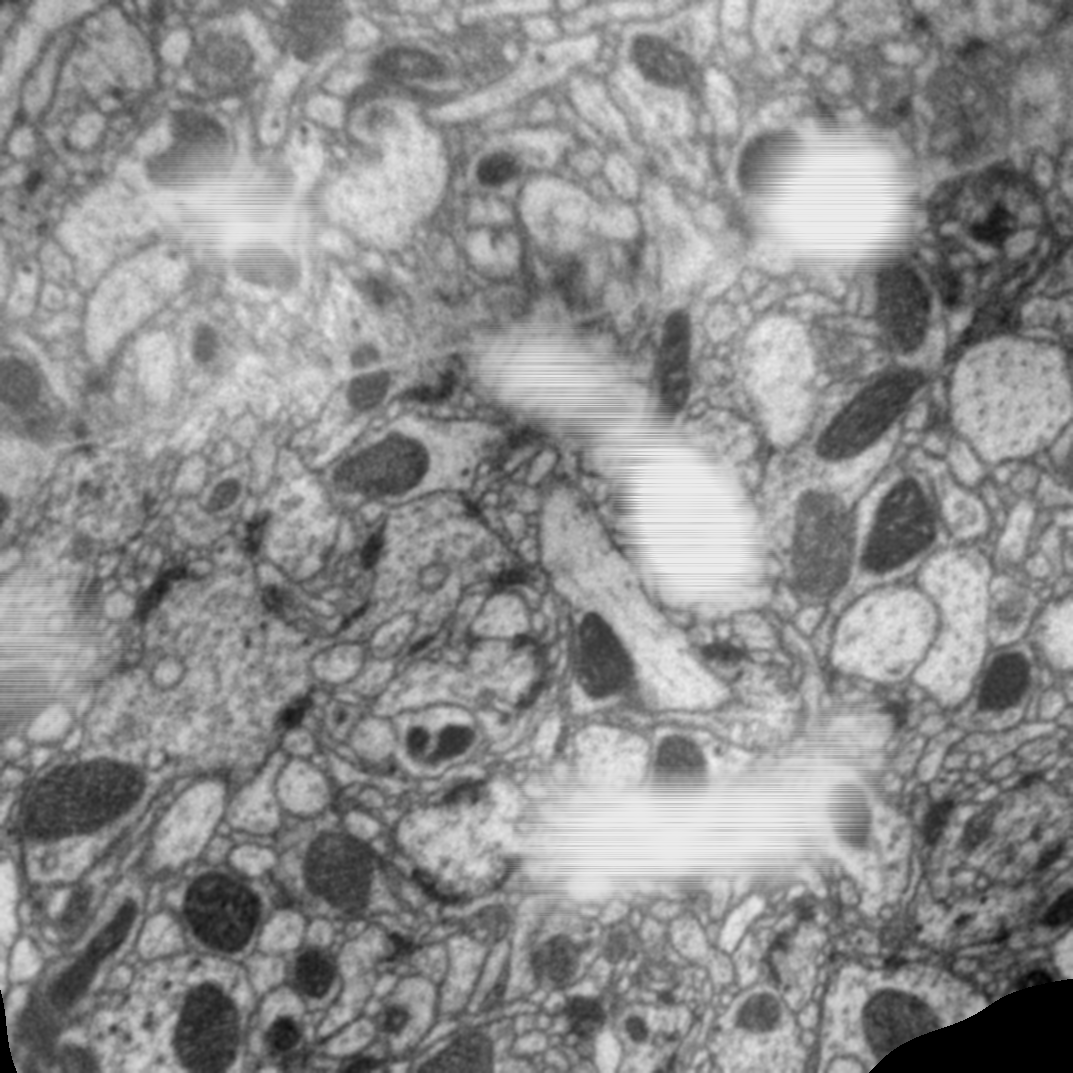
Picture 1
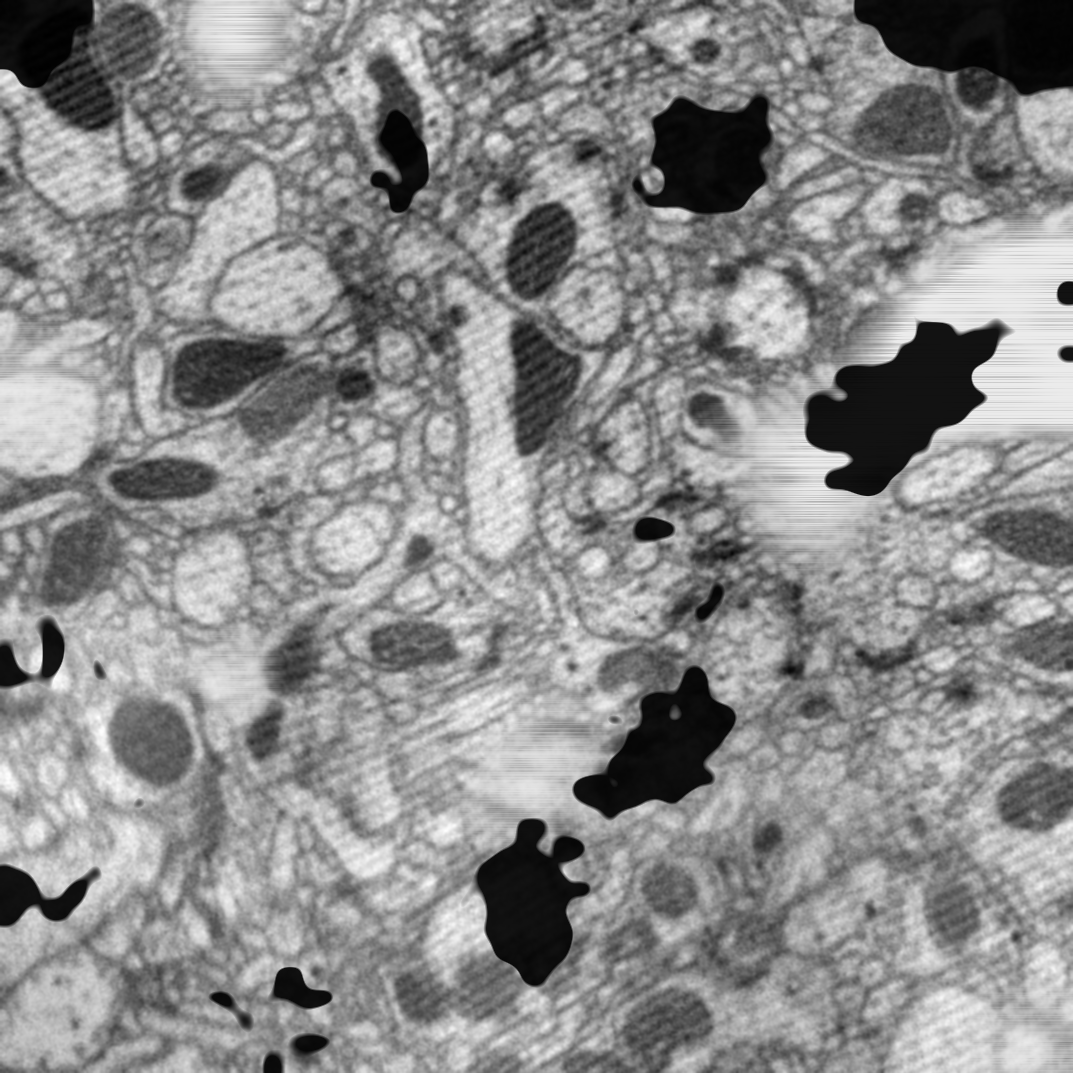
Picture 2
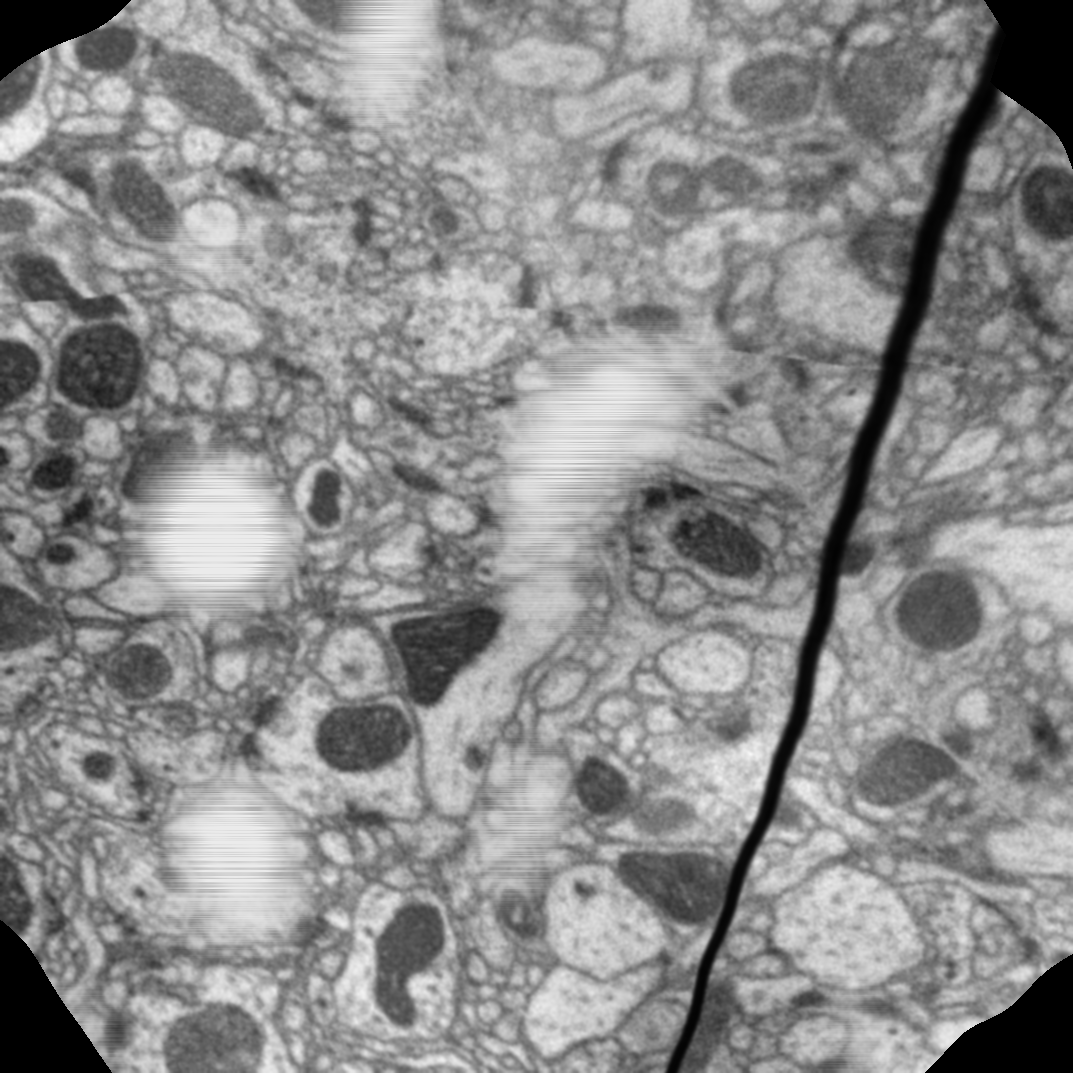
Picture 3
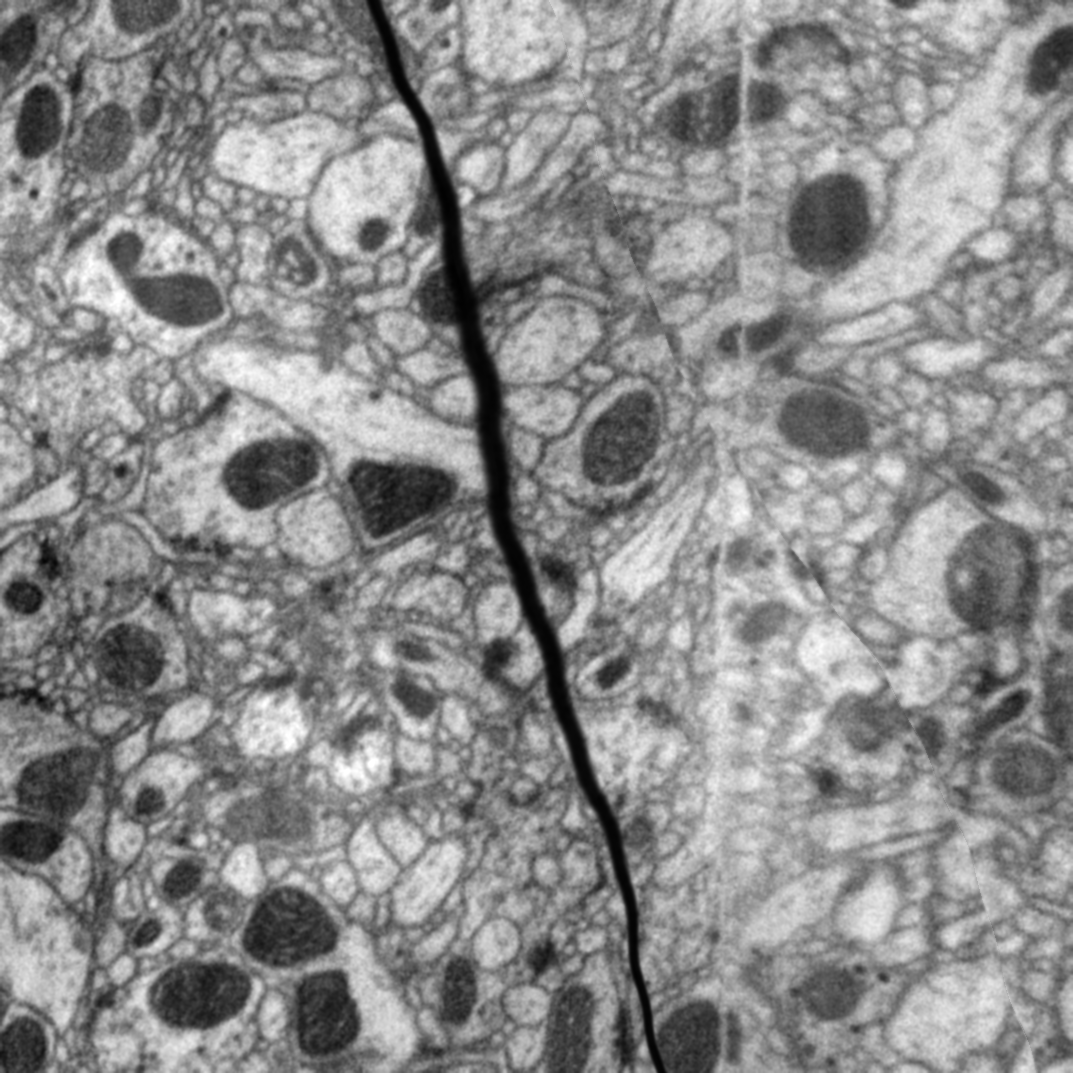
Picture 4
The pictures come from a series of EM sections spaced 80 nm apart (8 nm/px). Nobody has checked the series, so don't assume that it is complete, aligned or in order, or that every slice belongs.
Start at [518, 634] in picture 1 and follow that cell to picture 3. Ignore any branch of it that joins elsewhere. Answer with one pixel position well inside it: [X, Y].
[448, 516]

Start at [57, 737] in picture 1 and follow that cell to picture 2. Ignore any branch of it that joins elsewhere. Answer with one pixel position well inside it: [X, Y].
[1026, 609]

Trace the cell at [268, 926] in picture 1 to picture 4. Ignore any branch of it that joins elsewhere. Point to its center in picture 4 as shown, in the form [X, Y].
[242, 872]

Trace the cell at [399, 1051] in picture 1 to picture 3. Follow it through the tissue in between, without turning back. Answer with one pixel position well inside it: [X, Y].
[77, 565]

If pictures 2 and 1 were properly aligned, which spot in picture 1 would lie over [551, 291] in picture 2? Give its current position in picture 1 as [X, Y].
[649, 746]

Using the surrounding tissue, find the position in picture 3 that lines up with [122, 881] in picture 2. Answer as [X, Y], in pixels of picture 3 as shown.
[1063, 560]

